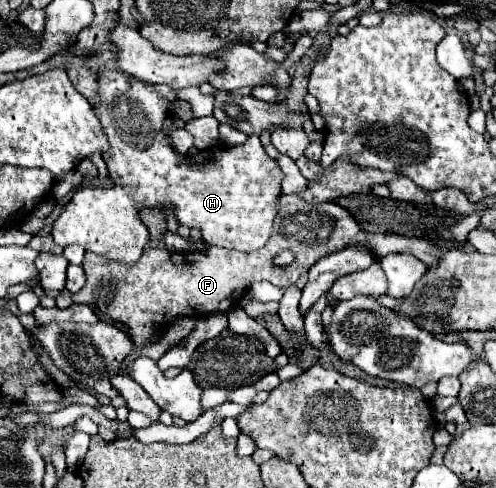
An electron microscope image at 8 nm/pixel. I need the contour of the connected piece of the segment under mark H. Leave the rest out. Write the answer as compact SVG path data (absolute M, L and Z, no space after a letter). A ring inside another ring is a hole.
M106 70L98 78L98 94L100 102L94 108L108 138L108 150L102 154L102 158L108 164L114 186L112 188L86 186L74 192L74 196L56 218L52 228L52 238L58 246L66 248L70 244L78 244L84 246L84 250L96 252L108 260L134 264L144 252L146 242L150 240L148 228L140 220L140 210L142 208L164 210L168 206L174 210L174 216L182 226L198 228L208 244L234 248L240 252L252 252L268 242L268 238L272 236L274 218L278 214L278 198L282 196L280 184L284 180L284 172L280 170L278 162L264 152L264 146L260 144L258 136L250 136L244 144L236 146L217 146L200 150L196 155L178 154L174 152L166 134L162 132L162 122L168 110L164 106L164 98L160 98L152 86L136 80L134 76Z

